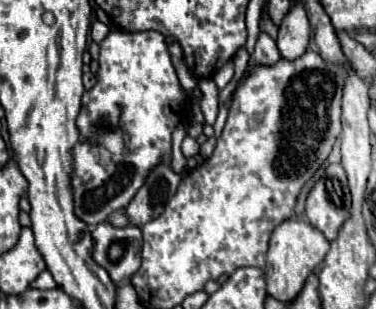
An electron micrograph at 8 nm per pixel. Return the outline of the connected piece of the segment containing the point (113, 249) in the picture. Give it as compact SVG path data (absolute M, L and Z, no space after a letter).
M102 221L92 229L94 237L94 261L108 269L114 283L130 279L140 267L142 231L134 223L116 227L110 221Z

